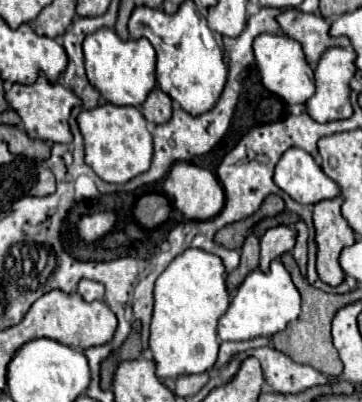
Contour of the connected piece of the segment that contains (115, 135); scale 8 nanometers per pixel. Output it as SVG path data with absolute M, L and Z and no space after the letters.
M103 104L91 110L83 110L77 116L77 124L85 140L85 162L105 182L123 184L149 168L153 158L153 138L139 108Z

